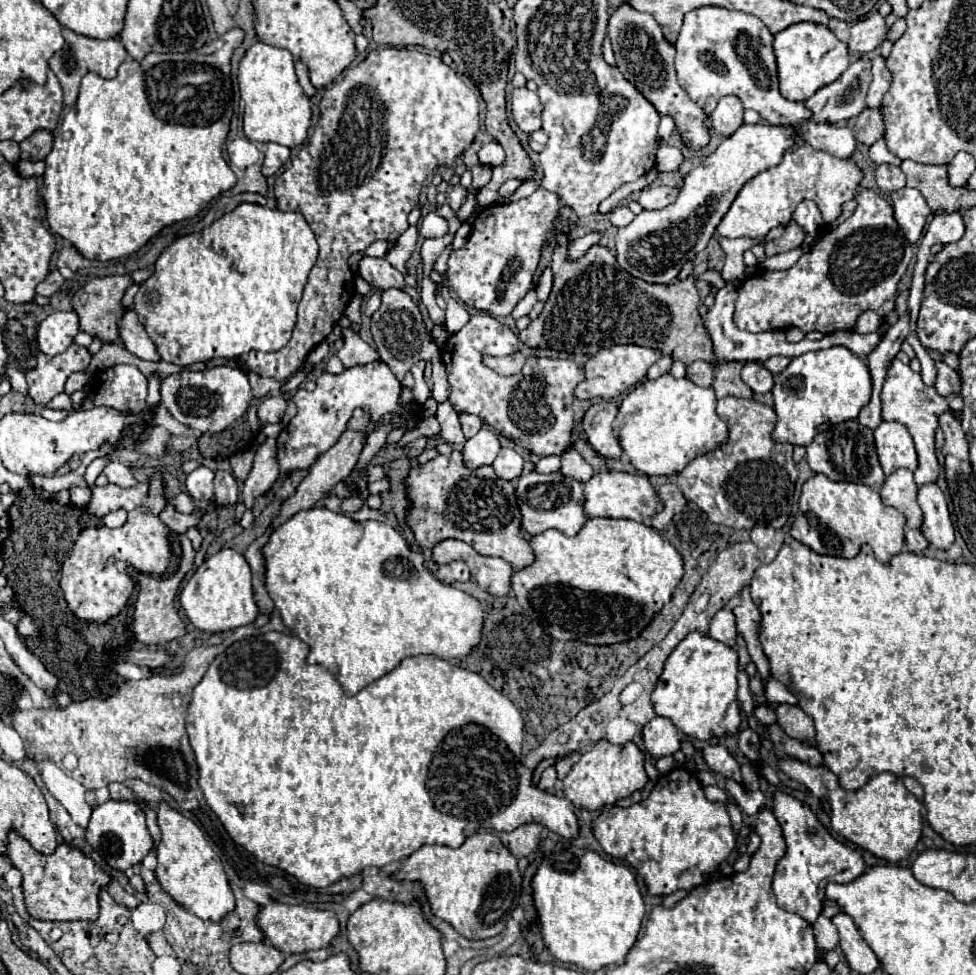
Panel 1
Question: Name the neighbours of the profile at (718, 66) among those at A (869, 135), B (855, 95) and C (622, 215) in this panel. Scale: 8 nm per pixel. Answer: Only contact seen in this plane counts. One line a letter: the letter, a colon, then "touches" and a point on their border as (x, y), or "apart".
A: touches (853, 133)
B: touches (821, 122)
C: apart

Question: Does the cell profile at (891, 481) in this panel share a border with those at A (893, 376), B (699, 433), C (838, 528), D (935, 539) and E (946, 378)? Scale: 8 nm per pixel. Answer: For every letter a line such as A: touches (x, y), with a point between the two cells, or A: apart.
A: touches (914, 480)
B: apart
C: touches (894, 507)
D: touches (919, 507)
E: apart

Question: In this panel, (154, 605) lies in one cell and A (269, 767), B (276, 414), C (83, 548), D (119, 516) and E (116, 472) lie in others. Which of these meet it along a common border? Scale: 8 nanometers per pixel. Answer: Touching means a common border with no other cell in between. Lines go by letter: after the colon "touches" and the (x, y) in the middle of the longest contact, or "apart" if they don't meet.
A: apart
B: apart
C: touches (139, 572)
D: apart
E: apart

